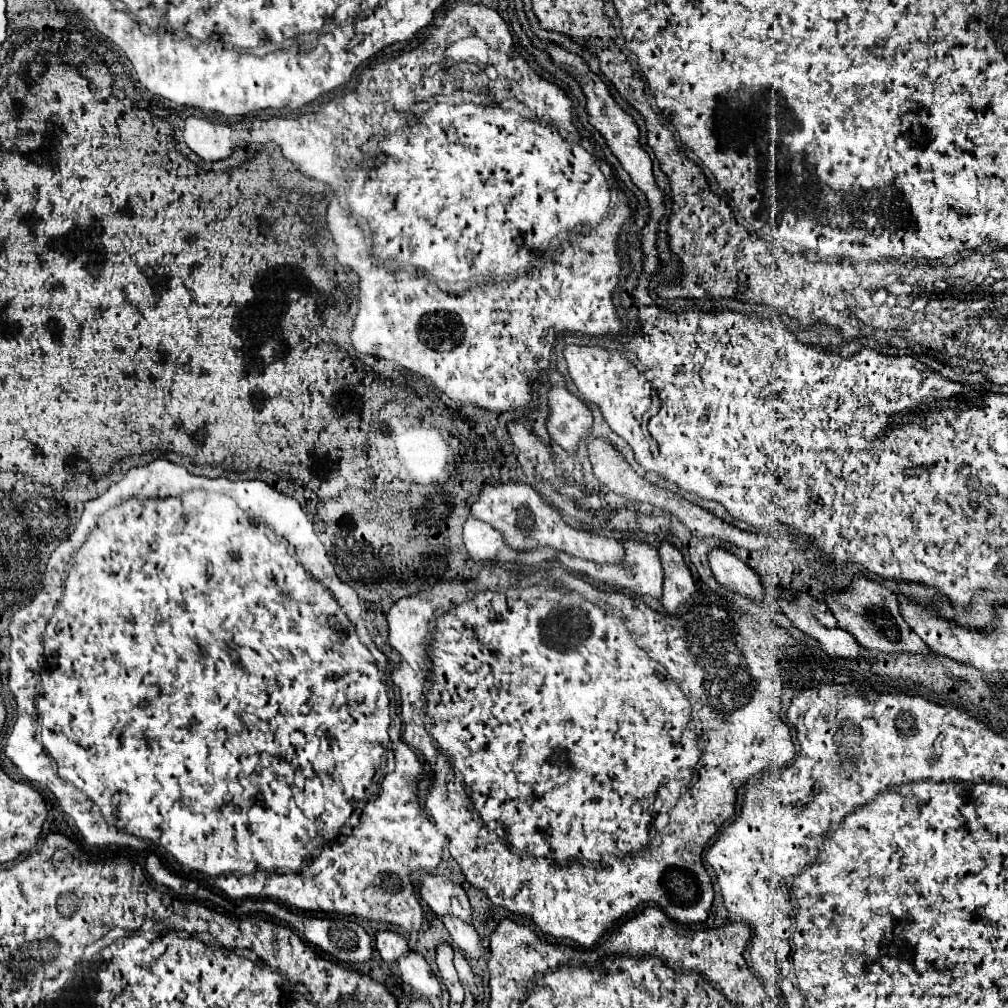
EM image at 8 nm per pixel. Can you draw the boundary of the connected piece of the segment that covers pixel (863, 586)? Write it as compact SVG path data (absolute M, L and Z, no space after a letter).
M855 576L847 592L831 594L825 598L825 602L833 610L839 626L851 632L863 648L883 654L923 654L923 656L929 654L927 644L911 630L911 626L907 626L899 610L897 596L891 594L891 590L881 586L879 582Z

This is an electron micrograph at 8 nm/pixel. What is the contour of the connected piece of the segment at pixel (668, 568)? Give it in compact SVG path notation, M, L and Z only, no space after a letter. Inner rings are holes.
M663 542L659 548L661 564L663 564L663 598L661 604L667 614L675 616L683 606L691 604L697 596L697 588L689 568L683 562L683 556L677 548Z

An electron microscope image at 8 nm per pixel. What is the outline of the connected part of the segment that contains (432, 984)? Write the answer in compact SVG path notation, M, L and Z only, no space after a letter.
M411 952L407 958L401 958L399 970L403 974L403 982L407 982L417 996L425 1000L441 998L441 986L421 954Z

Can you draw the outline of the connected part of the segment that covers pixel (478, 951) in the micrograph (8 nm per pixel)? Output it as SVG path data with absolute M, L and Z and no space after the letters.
M445 916L443 922L445 922L445 928L449 930L449 934L453 938L455 950L459 950L461 954L465 954L471 960L479 960L483 956L481 938L471 924L465 924L465 922L461 922L459 918L453 918L453 916Z

